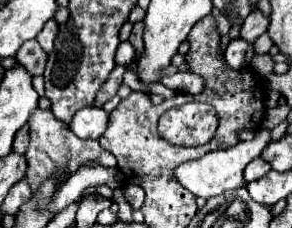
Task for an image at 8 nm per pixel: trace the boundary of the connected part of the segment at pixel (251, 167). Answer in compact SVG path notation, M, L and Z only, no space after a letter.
M254 158L254 160L244 168L244 178L246 178L246 182L252 182L252 180L262 178L268 170L270 170L270 164L268 164L266 160Z

